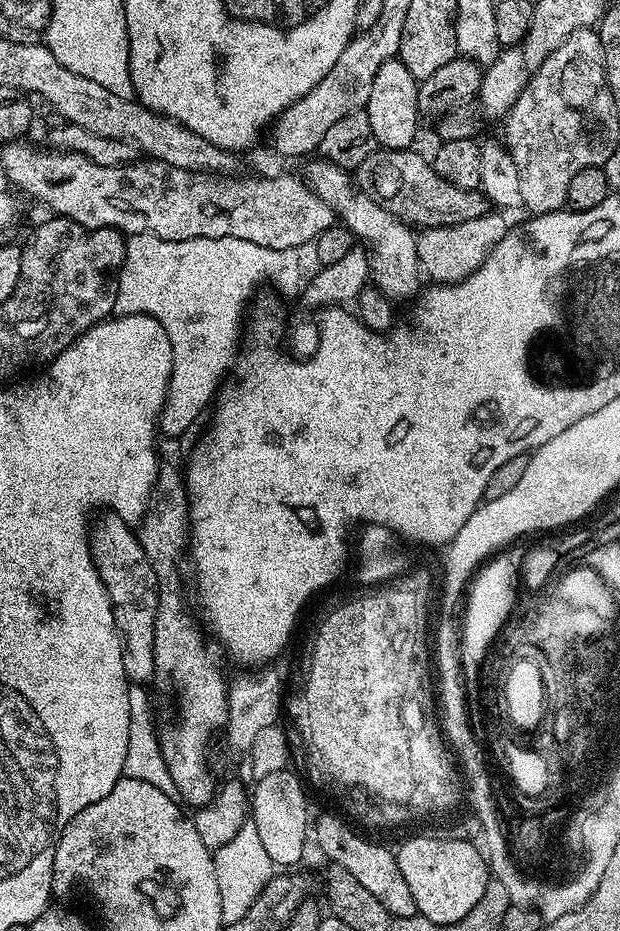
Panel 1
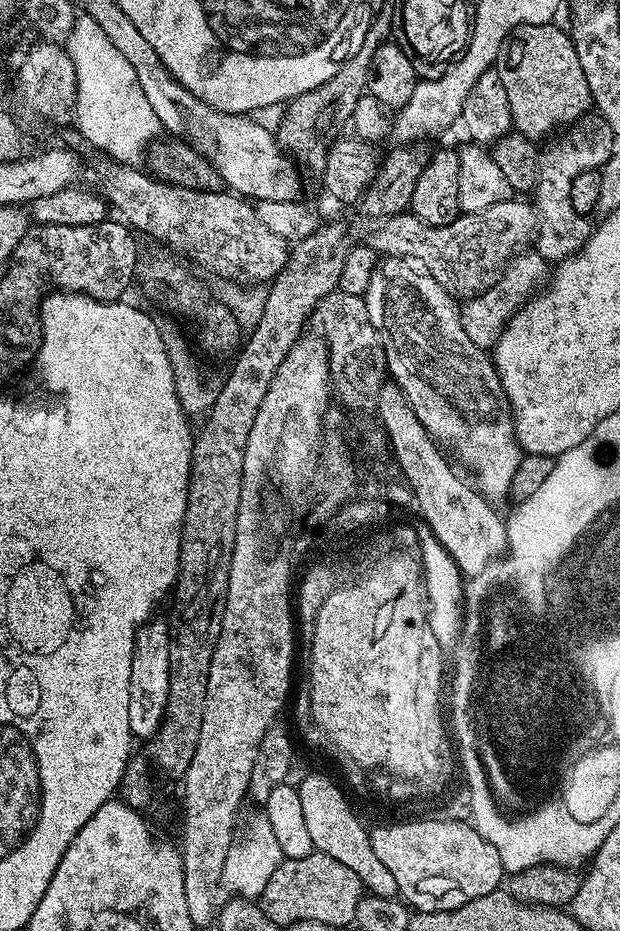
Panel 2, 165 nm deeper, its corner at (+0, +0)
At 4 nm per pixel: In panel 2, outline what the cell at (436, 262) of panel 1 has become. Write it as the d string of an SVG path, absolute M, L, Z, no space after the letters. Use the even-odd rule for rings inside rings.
M522 250L516 253L503 270L498 282L484 291L481 295L469 297L463 301L460 308L460 321L462 328L469 335L470 342L474 346L488 350L491 349L500 332L508 320L542 287L545 287L550 279L550 264L544 260L535 250Z

